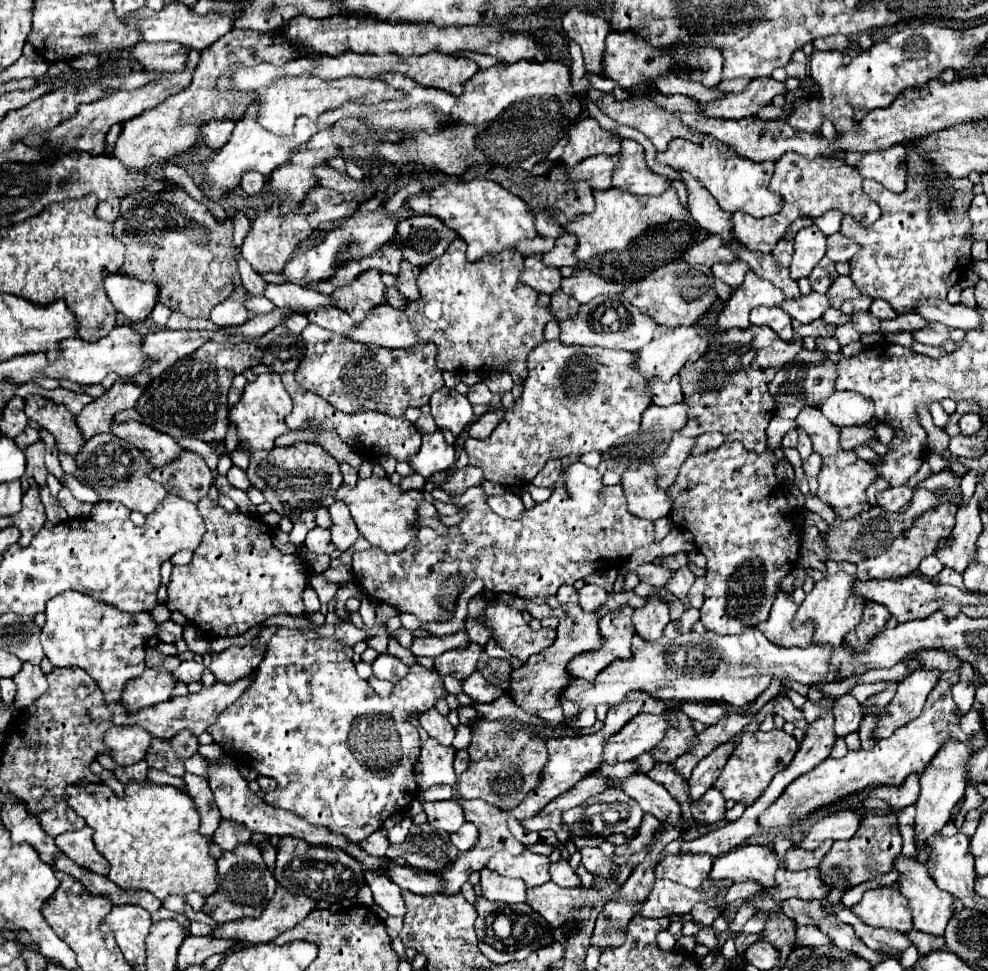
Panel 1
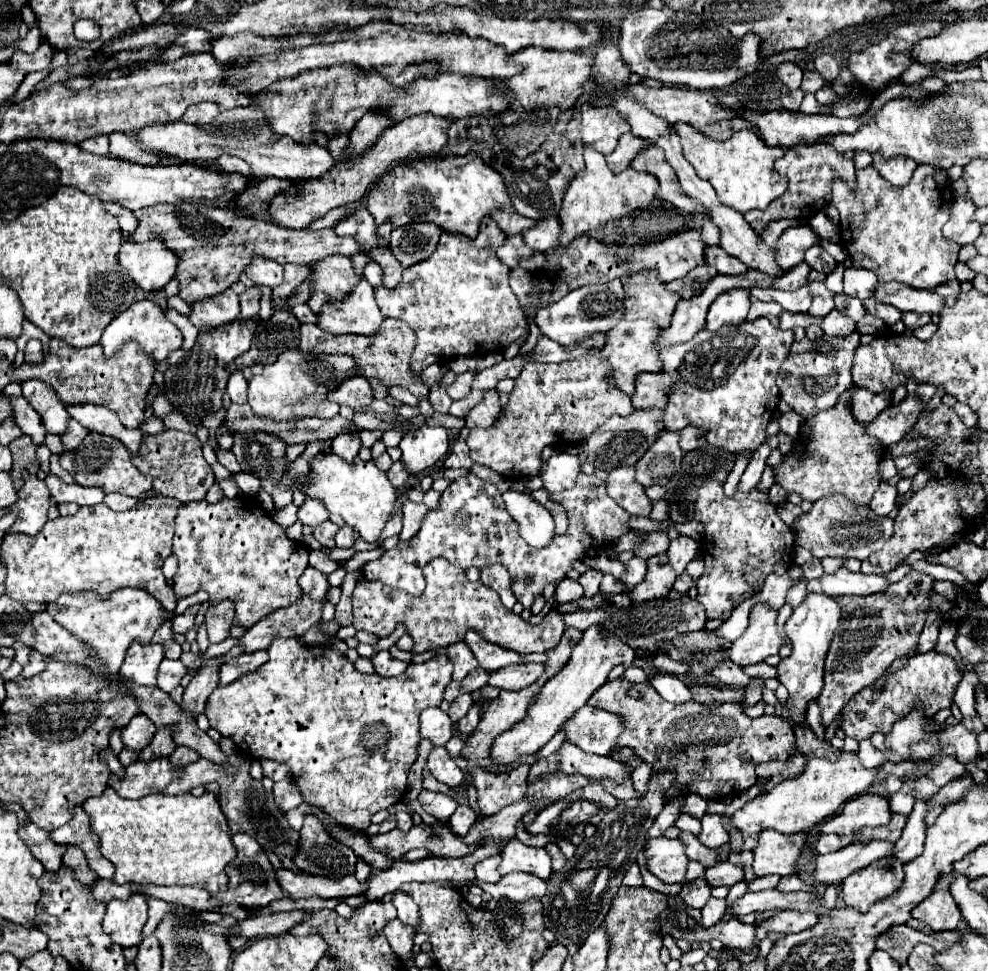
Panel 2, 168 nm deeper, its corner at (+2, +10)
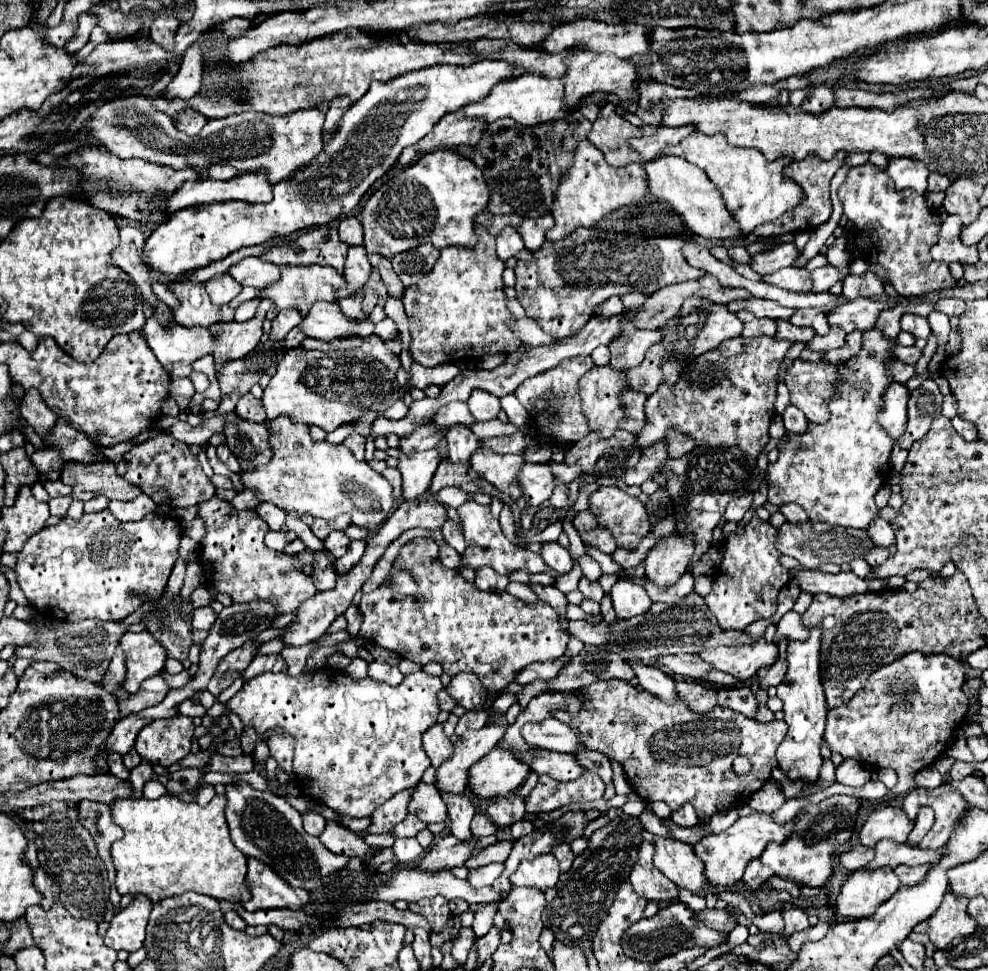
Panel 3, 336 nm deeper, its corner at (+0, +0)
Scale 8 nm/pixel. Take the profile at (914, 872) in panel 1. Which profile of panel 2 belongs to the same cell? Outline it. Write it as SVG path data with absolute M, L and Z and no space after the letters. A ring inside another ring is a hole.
M941 875L933 887L933 893L911 911L911 917L923 921L933 931L953 931L961 919L961 913L947 889L949 883L951 875Z

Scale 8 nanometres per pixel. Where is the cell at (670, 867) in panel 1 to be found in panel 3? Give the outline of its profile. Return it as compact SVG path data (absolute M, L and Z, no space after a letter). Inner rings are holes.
M639 843L637 861L633 863L629 881L633 889L649 901L673 901L677 899L677 885L665 879L665 875L653 867L653 851L655 849L651 843Z

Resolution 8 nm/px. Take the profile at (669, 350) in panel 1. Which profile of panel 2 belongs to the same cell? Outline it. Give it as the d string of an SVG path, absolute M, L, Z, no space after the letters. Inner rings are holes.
M637 319L637 321L623 321L611 337L607 337L607 343L603 347L603 355L609 359L615 383L619 389L623 389L627 395L635 391L635 379L645 371L663 371L663 363L659 359L659 339L663 335L663 329L657 325L651 325L651 319Z

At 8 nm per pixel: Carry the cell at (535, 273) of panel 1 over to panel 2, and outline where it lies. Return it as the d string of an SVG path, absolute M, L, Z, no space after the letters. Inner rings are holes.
M513 235L513 237L509 237L507 243L499 249L497 257L499 257L509 269L513 269L513 267L519 267L521 261L531 259L531 257L533 257L533 251L525 245L525 241L523 241L521 235Z

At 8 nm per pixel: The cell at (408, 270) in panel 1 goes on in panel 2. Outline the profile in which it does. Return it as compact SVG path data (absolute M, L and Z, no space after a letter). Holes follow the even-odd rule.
M373 249L373 259L381 265L385 277L383 277L383 285L385 287L397 287L401 283L401 275L403 275L403 267L401 263L395 259L395 255L391 253L391 249Z

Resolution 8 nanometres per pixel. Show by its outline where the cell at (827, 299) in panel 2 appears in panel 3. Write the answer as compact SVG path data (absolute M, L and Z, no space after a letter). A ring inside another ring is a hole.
M799 309L791 315L789 321L799 327L811 327L817 335L827 335L831 329L829 323L825 323L825 313L813 309Z

